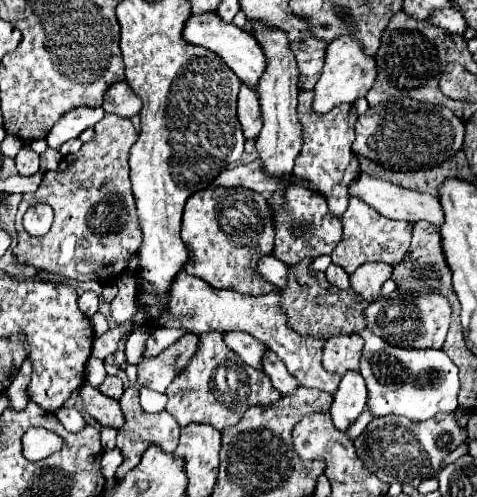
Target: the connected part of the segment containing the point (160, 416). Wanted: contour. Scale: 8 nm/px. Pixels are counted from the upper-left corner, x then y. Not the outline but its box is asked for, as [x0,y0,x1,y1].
[116,387,181,481]

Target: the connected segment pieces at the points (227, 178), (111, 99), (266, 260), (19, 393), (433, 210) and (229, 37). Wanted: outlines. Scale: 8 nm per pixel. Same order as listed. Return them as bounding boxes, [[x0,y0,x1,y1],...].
[[212,159,278,195],[102,81,142,117],[256,255,286,289],[6,357,32,409],[350,173,444,227],[182,13,264,87]]

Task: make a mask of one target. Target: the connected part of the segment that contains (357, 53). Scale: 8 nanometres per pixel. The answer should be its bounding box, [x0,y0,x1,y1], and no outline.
[312,35,376,115]

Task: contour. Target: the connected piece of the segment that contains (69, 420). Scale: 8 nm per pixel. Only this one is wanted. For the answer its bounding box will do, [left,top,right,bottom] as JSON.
[56,407,86,431]

